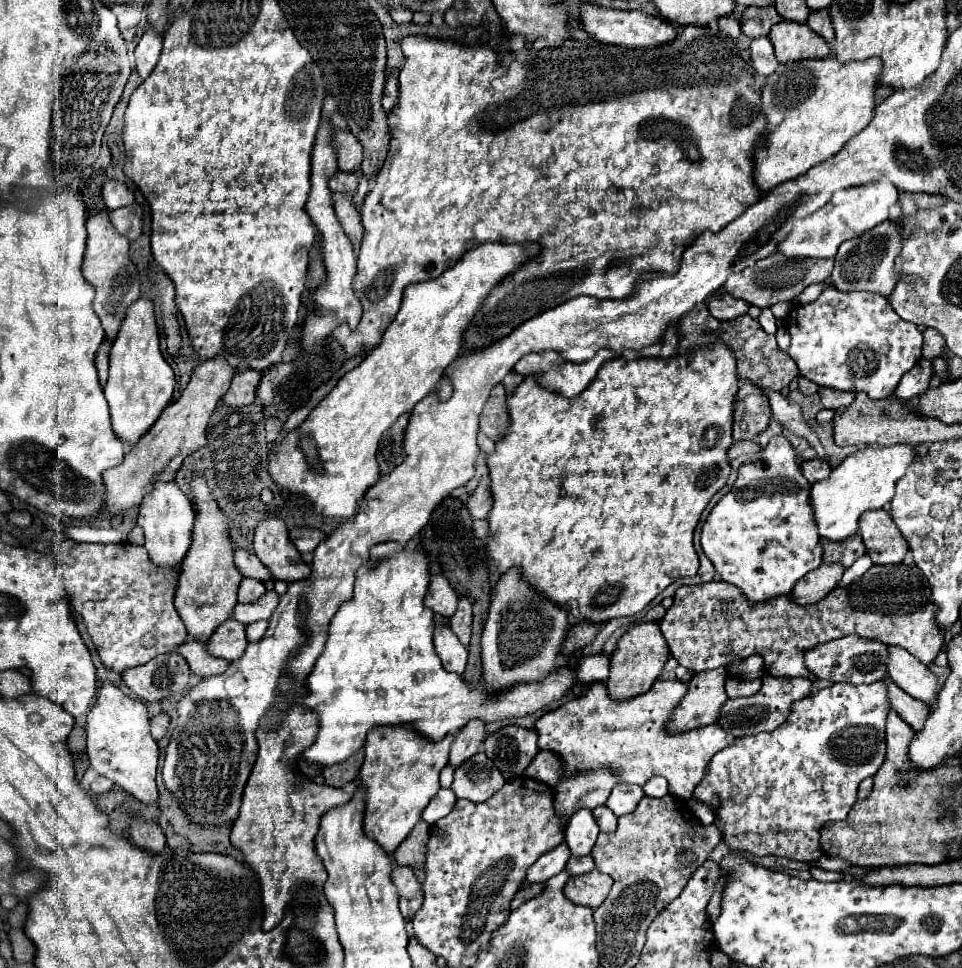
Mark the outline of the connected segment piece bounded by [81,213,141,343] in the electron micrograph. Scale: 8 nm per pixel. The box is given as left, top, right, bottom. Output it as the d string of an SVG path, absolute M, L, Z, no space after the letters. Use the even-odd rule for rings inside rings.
M107 213L91 215L87 219L87 231L89 231L89 239L87 239L87 249L85 249L81 269L83 269L85 281L95 287L93 309L103 323L105 339L109 343L113 343L115 335L119 333L119 327L125 319L127 307L131 307L131 303L135 303L139 299L141 281L139 281L135 265L129 259L129 241L115 231Z

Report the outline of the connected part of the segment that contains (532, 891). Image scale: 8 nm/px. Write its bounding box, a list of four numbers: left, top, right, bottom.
[511,883,545,909]

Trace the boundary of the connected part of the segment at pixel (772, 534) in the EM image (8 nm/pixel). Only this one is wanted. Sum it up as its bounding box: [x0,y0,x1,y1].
[701,435,823,603]

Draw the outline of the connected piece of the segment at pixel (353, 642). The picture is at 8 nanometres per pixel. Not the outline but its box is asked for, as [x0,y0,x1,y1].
[303,543,609,767]

